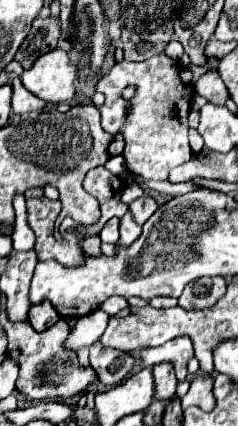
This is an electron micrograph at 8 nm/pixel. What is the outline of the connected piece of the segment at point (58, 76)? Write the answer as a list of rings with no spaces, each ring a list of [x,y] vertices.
[[[55,47],[49,53],[35,59],[31,69],[23,71],[21,81],[39,99],[43,99],[47,103],[63,103],[63,101],[71,101],[73,95],[75,95],[75,85],[73,85],[75,77],[77,77],[77,65],[71,61],[71,57],[69,57],[69,53],[65,49]]]

